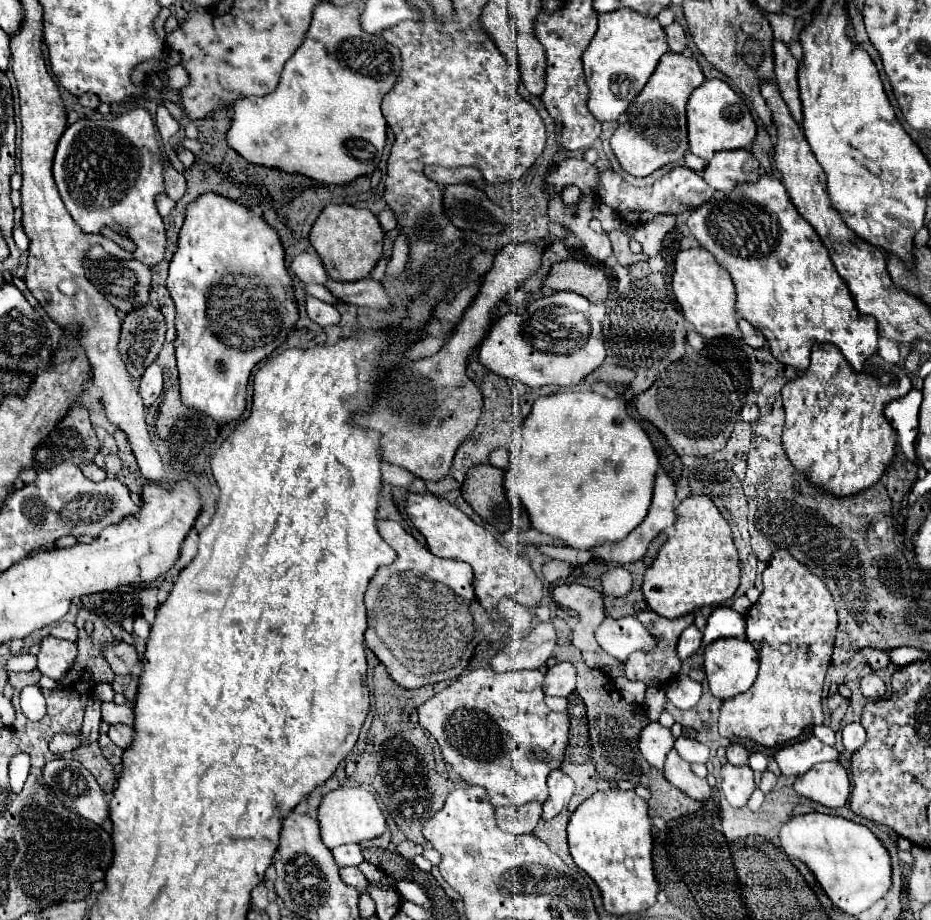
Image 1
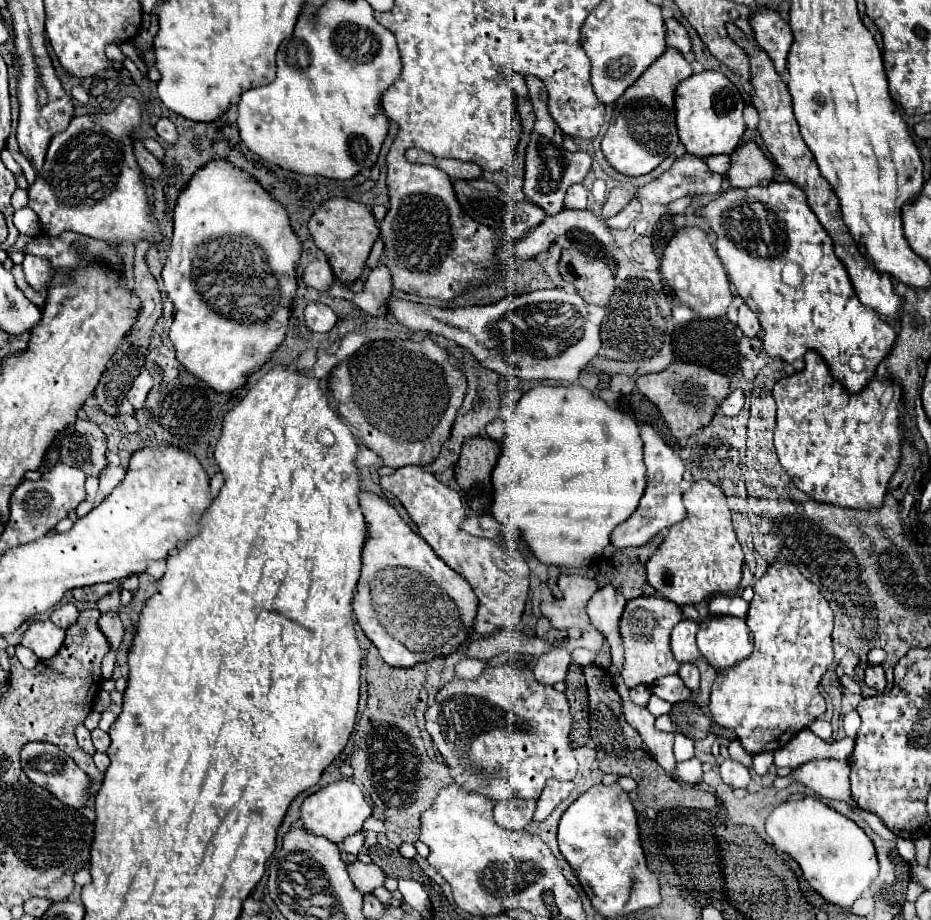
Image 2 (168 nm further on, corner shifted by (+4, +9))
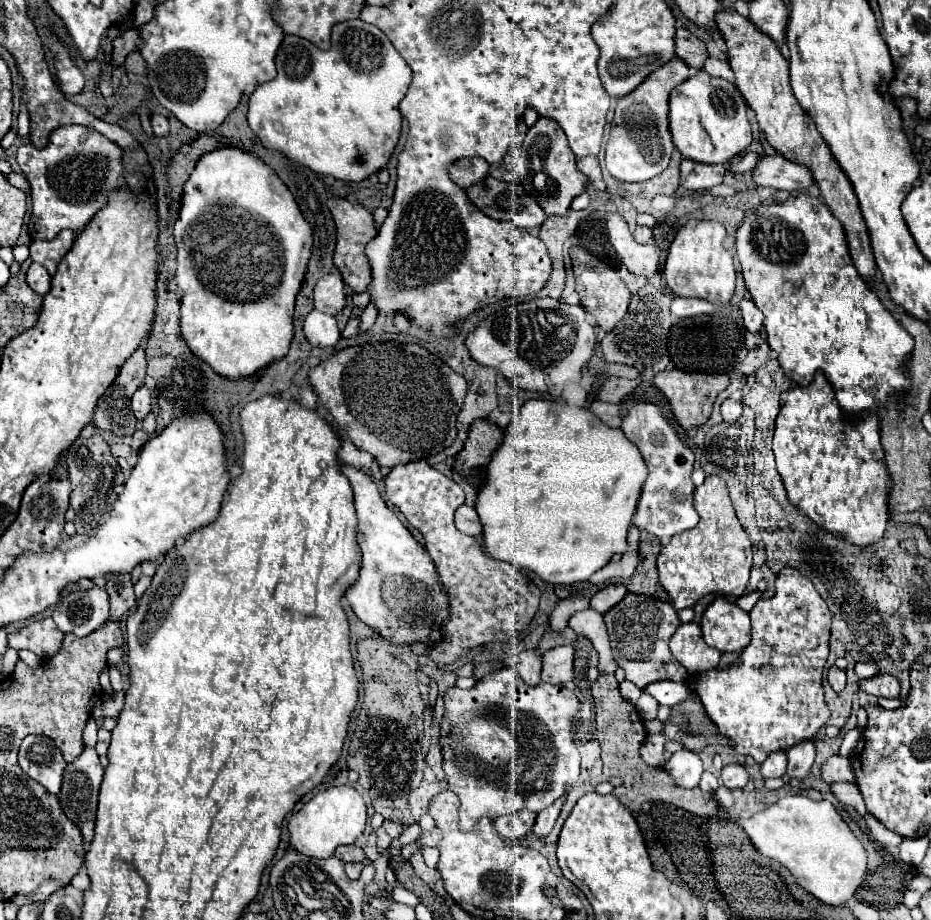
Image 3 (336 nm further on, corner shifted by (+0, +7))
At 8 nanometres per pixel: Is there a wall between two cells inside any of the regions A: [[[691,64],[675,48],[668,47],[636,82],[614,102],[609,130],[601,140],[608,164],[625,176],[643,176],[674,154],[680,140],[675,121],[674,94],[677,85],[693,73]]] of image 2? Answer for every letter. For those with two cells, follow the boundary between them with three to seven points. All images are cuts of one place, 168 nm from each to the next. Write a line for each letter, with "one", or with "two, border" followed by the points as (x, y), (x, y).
A: one

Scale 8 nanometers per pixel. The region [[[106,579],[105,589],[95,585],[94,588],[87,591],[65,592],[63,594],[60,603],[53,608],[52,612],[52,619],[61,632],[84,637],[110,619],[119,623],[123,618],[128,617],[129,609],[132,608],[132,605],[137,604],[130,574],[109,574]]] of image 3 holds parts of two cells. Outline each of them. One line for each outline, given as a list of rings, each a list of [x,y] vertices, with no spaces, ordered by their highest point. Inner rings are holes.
[[[109,574],[106,576],[106,592],[109,595],[109,615],[114,622],[121,622],[128,617],[128,611],[132,605],[137,604],[136,596],[133,592],[133,583],[130,574]]]
[[[96,586],[87,591],[65,592],[53,608],[52,619],[61,632],[84,637],[110,620],[109,595]]]

